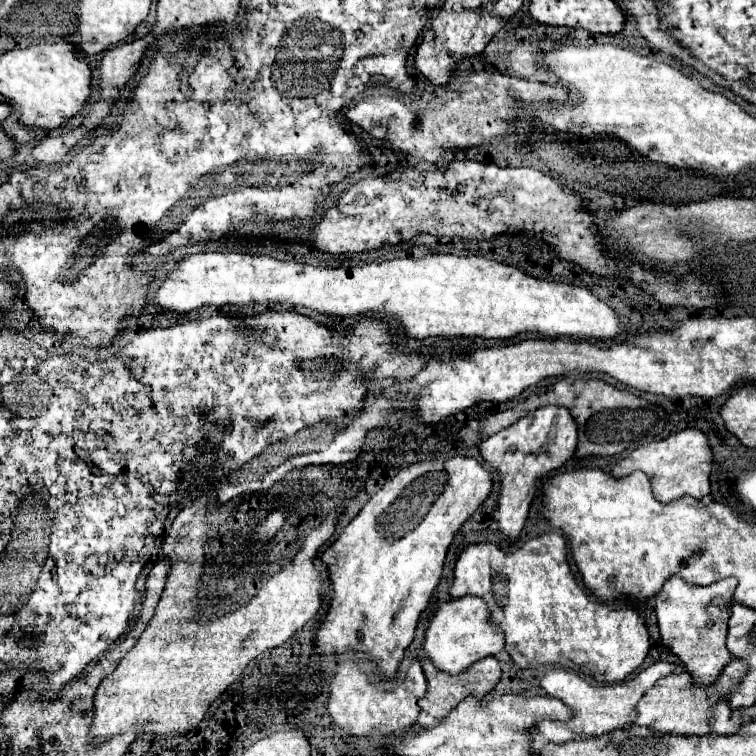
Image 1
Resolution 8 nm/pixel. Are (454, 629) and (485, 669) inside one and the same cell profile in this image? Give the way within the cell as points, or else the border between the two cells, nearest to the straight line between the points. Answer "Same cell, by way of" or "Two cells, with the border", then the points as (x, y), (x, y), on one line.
Two cells, with the border (422, 656), (428, 657), (438, 670), (451, 675), (461, 674), (472, 664), (484, 658), (495, 656)

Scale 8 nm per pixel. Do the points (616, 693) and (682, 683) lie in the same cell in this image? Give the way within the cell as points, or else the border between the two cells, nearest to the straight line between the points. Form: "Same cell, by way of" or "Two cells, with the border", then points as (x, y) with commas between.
Two cells, with the border (631, 725), (637, 716), (638, 702), (644, 697), (644, 694), (660, 678), (665, 678), (677, 671)

